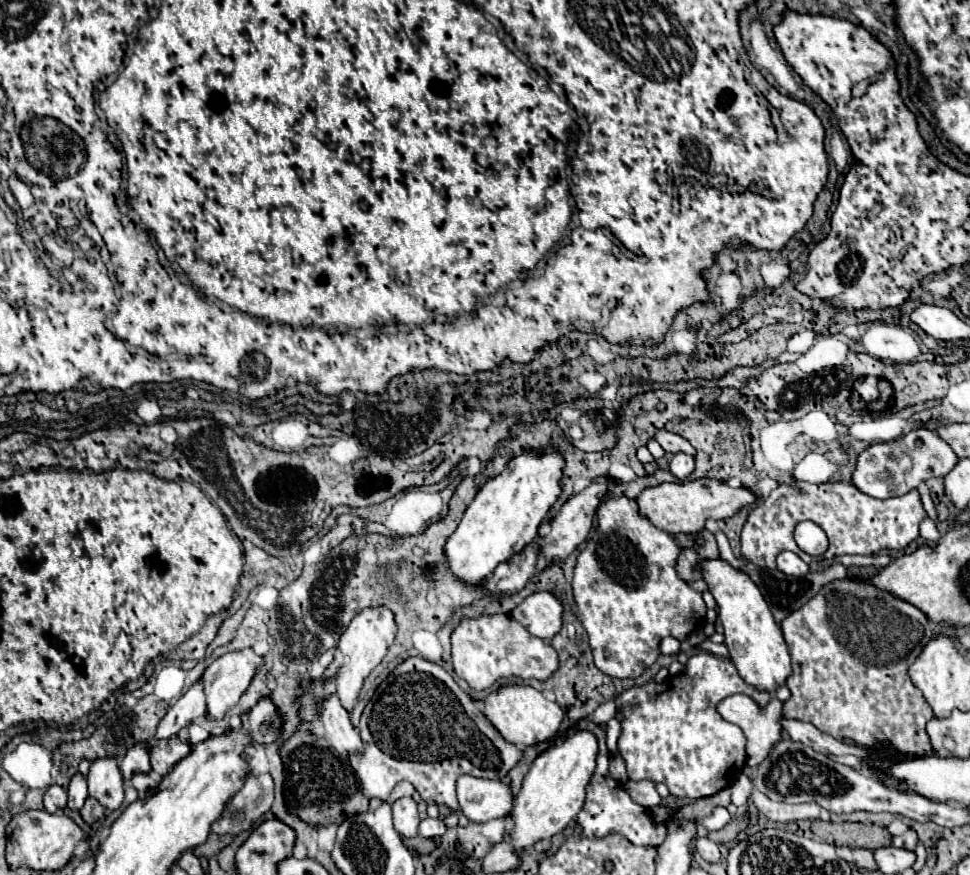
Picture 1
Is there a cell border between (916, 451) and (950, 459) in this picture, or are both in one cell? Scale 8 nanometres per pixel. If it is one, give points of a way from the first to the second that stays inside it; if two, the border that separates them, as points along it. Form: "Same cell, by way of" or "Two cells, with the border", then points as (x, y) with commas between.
Same cell, by way of (944, 454)

